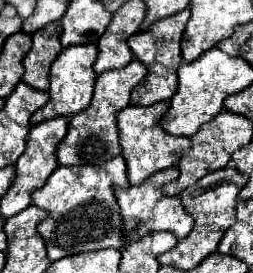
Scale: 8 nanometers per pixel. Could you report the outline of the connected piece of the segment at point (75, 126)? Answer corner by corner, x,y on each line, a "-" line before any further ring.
131,60
125,68
119,70
107,70
97,76
95,82
95,94
91,104
81,110
79,114
71,116
69,130
63,142
57,146
57,162
63,166
75,166
75,164
103,164
115,156
121,154
119,138
117,138
117,124
115,114
129,106
129,94
131,90
141,82
141,78
147,72
143,70
143,64
139,60

